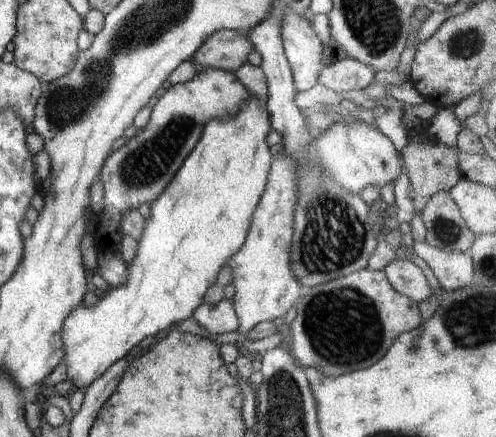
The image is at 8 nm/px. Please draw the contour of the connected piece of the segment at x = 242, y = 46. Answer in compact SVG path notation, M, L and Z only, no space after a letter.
M222 29L211 34L195 52L194 64L200 63L204 67L214 67L235 73L248 63L248 54L253 50L255 46L248 35Z

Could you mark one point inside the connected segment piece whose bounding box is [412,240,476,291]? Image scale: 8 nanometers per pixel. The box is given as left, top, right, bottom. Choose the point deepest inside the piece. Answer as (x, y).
(454, 271)

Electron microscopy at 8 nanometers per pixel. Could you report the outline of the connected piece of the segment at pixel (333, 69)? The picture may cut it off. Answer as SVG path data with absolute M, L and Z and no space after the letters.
M346 57L324 67L318 75L317 84L340 93L363 90L373 82L375 73L364 63Z

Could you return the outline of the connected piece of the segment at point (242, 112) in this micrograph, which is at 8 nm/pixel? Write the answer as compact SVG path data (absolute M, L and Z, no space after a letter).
M250 94L248 102L245 103L245 106L239 110L239 113L235 117L232 117L230 120L214 119L205 124L198 144L196 144L194 150L188 155L188 158L186 158L184 164L180 167L180 170L177 170L176 176L172 179L172 182L166 186L164 192L162 192L156 200L151 202L150 216L145 219L144 230L142 236L138 240L136 258L133 258L127 264L127 277L125 282L120 286L108 288L106 292L100 293L100 297L96 304L88 306L84 302L80 303L64 319L59 333L65 348L63 363L66 364L67 379L72 382L72 386L75 388L72 393L77 389L86 390L87 392L87 388L97 378L100 378L112 364L124 358L128 352L130 352L134 346L138 346L144 338L155 336L158 332L162 332L162 330L172 328L175 324L178 324L178 322L182 323L184 320L188 320L193 312L203 303L208 288L216 284L220 269L226 267L227 262L242 248L248 234L248 229L251 226L254 211L260 202L260 197L264 194L273 159L272 153L274 151L266 145L266 137L270 130L271 126L269 123L269 113L267 112L267 102L262 103Z

